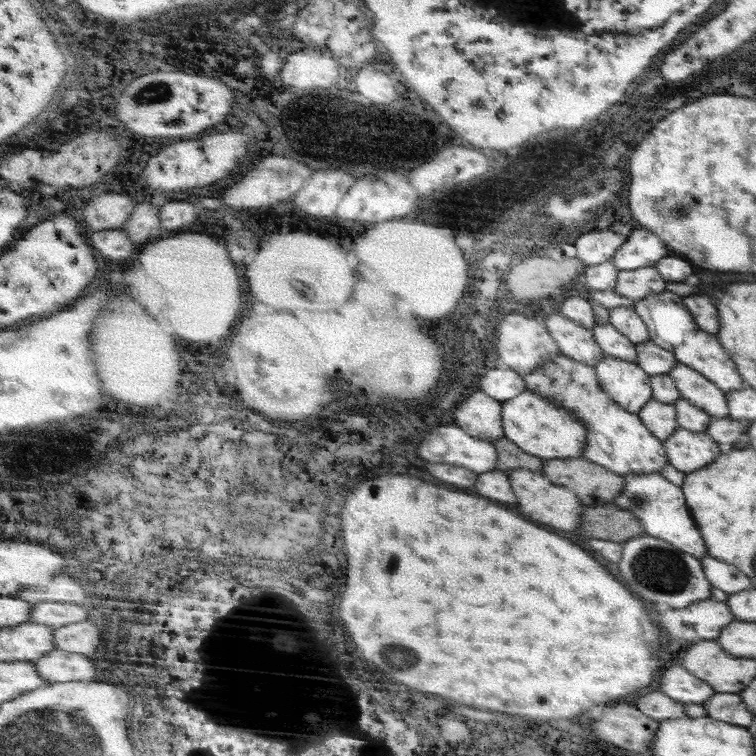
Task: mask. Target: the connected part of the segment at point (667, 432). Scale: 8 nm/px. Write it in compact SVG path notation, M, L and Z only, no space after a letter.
M649 400L639 412L637 412L639 422L651 432L651 436L655 436L657 440L667 440L675 430L677 430L677 422L675 422L675 410L669 404L661 404L655 400Z

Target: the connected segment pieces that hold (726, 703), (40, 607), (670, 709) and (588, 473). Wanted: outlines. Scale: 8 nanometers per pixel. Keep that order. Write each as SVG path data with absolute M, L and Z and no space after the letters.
M715 692L711 694L711 698L701 702L701 706L705 710L705 718L711 718L723 724L733 724L739 728L751 728L753 724L753 714L743 706L737 694Z
M39 602L33 604L31 622L45 624L49 628L61 628L87 620L87 612L77 604L67 602Z
M655 690L639 696L635 700L635 708L641 714L645 714L657 722L659 720L671 720L671 718L685 718L681 702L665 696L663 692L655 692Z
M583 458L543 460L541 474L553 484L575 492L585 508L609 504L623 490L623 478L619 474Z

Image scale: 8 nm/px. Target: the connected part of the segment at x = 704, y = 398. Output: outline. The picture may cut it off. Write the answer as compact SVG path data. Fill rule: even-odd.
M677 362L667 376L671 376L671 382L675 390L679 392L681 400L697 406L701 412L705 412L711 420L715 418L727 418L727 404L725 396L705 380L699 372L693 372L693 368Z

